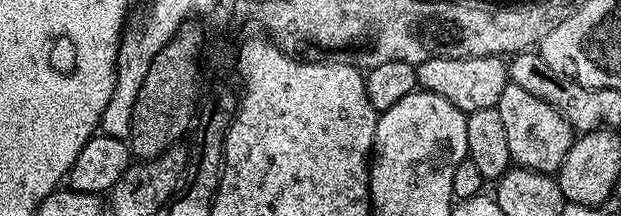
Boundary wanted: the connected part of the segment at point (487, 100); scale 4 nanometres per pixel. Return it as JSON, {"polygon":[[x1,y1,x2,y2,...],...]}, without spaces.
{"polygon":[[435,56,426,62,415,65,417,85,425,92,433,92,446,102,458,106,458,110,470,113,474,110,494,108,498,98,502,98,502,90,510,82,508,66,498,56,467,56,466,58,446,58]]}

